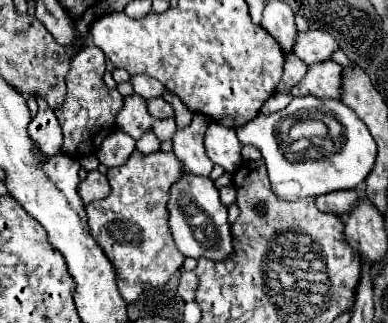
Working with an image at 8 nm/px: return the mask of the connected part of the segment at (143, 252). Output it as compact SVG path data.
M134 151L122 167L108 169L106 177L112 193L106 199L88 203L88 227L94 241L102 247L104 255L114 263L120 295L126 303L138 299L144 287L162 287L182 267L184 255L176 249L168 229L168 189L184 173L182 163L174 153L156 151L142 155Z

